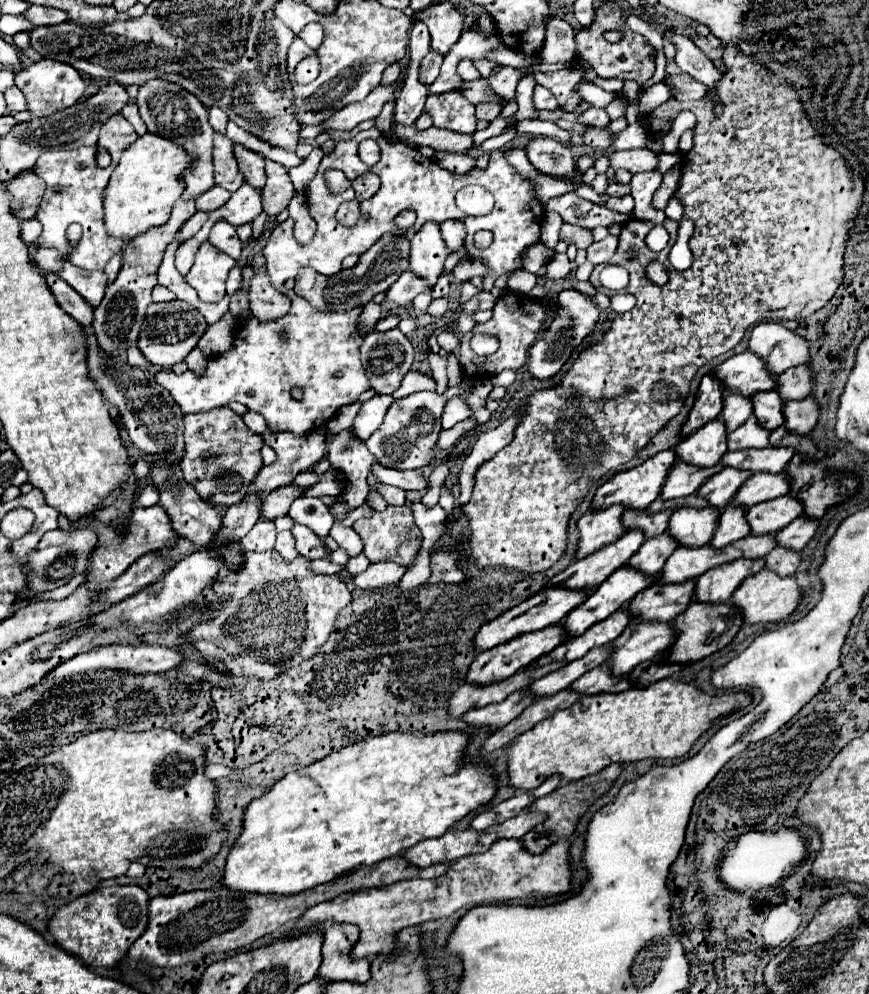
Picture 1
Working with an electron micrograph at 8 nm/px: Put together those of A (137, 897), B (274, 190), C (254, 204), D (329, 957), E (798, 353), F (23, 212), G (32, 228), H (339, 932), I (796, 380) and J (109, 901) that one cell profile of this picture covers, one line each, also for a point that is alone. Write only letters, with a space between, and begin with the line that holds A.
A J
B
C
D H
E
F
G
I

